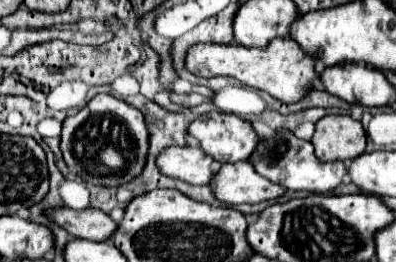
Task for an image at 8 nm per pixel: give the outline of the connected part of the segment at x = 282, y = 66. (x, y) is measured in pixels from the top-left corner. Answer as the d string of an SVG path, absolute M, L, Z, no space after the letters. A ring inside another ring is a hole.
M290 37L282 41L270 41L266 49L220 45L220 43L196 43L188 49L186 55L186 69L198 77L218 77L218 75L236 77L244 85L270 93L272 97L284 103L300 101L306 95L306 91L312 87L312 81L318 77L318 73L314 71L314 63L316 59L302 53L302 49L294 45Z

